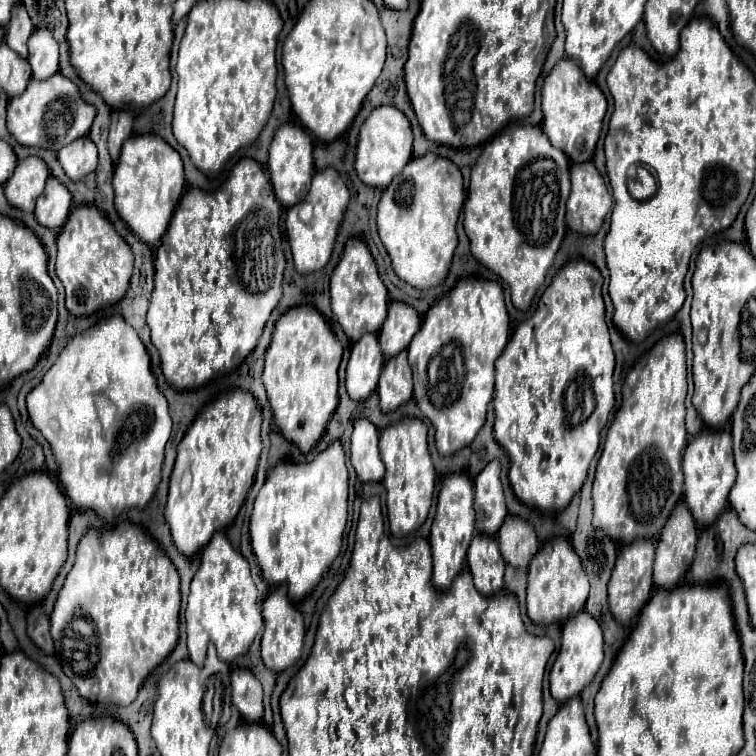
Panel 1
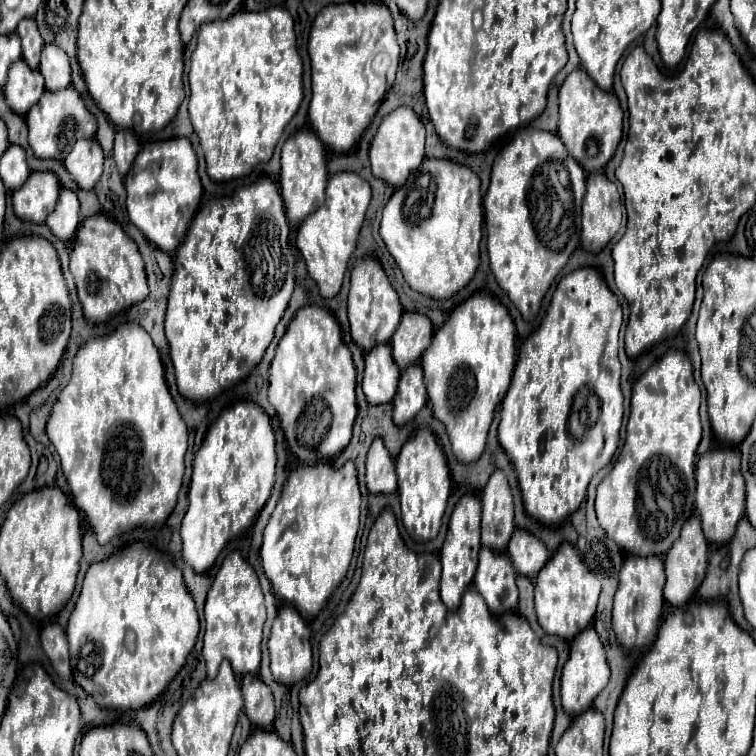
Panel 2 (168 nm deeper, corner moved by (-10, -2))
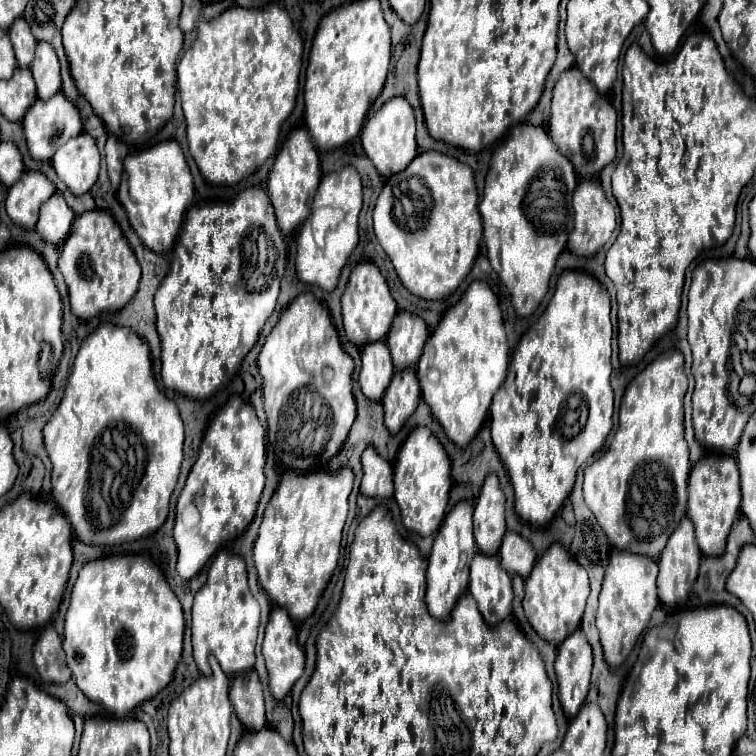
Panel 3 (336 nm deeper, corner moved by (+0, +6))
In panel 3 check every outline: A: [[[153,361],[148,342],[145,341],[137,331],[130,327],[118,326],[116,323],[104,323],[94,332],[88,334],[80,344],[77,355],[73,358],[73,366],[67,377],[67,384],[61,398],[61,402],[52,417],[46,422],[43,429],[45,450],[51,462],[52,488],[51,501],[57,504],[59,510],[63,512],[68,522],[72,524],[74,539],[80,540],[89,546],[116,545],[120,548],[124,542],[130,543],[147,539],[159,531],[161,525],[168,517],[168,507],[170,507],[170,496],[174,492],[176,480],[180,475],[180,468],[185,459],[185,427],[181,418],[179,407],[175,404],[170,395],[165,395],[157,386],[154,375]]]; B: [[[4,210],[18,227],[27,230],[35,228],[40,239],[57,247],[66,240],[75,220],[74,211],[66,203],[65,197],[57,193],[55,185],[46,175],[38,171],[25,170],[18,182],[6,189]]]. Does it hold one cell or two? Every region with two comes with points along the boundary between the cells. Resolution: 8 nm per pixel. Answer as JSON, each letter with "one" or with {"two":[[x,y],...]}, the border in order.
{"A":"one","B":{"two":[[56,191],[39,207],[35,227]]}}

